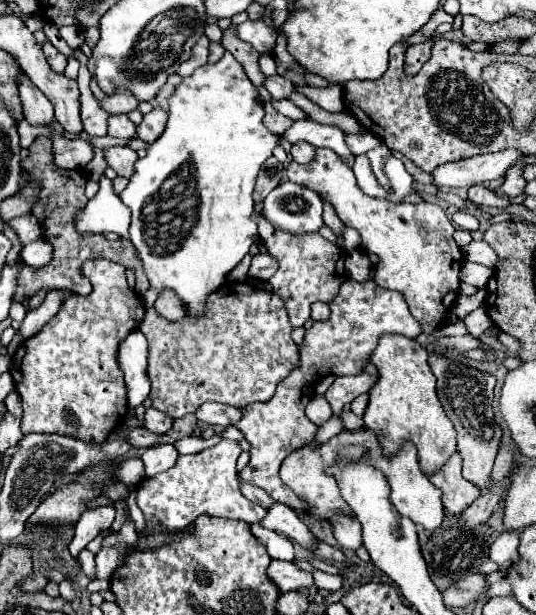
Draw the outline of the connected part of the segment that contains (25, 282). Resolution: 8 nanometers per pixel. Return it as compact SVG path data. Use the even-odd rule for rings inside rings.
M38 136L36 142L30 146L30 158L22 160L20 188L24 184L24 178L34 178L34 180L40 180L40 184L42 184L40 200L34 204L32 214L38 218L42 230L46 230L46 234L50 236L50 242L54 246L54 256L52 256L52 262L38 272L34 272L30 266L24 266L22 274L18 276L20 284L16 290L16 302L24 296L24 292L28 296L32 296L40 288L46 288L46 290L68 288L80 296L90 294L92 284L86 276L82 276L82 260L96 260L96 258L106 258L106 260L122 264L126 270L134 270L134 274L136 274L136 288L134 290L138 294L144 294L148 282L146 282L146 276L142 274L142 264L136 258L136 252L134 252L134 246L130 240L118 238L116 242L110 242L102 234L80 234L76 230L74 218L76 218L78 210L82 210L86 206L86 198L84 198L84 186L88 182L86 170L62 170L62 168L54 166L50 140Z

